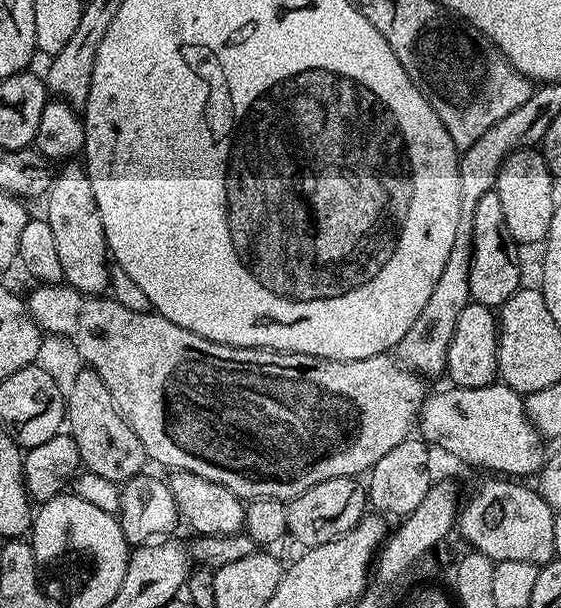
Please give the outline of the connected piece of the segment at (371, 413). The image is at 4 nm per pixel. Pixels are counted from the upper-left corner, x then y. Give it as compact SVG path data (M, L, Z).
M66 282L35 286L31 297L26 297L25 303L31 317L44 333L71 340L82 363L93 369L101 378L101 382L105 382L105 386L109 386L113 402L118 406L120 414L129 422L133 434L137 434L141 446L147 451L148 461L156 460L157 463L164 464L167 470L201 474L201 478L209 478L209 482L225 486L235 496L247 502L261 498L289 502L293 497L309 490L309 486L317 486L317 482L329 482L329 478L342 476L359 478L362 477L362 472L363 475L370 473L374 464L385 458L385 454L389 454L389 450L393 450L397 442L412 435L419 419L419 408L429 395L429 388L423 385L426 384L424 377L418 372L411 371L391 354L370 356L360 360L330 360L300 352L275 352L271 348L234 348L231 344L218 344L206 340L204 336L193 334L154 311L129 310L114 298L108 298L103 294L90 296L69 287Z

